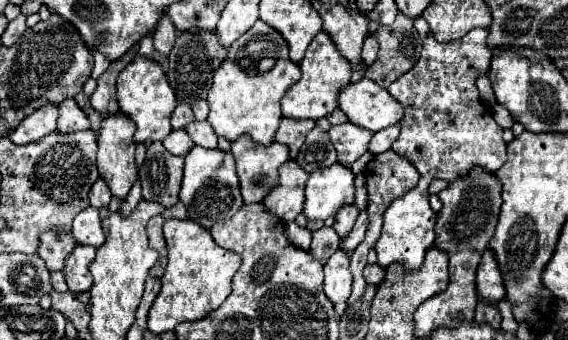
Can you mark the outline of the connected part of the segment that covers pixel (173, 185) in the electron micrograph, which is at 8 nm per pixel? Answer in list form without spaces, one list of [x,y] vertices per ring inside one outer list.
[[[154,142],[146,152],[142,168],[138,170],[144,200],[158,202],[164,208],[174,206],[182,184],[182,168],[184,158],[172,156],[166,152],[162,142]]]

